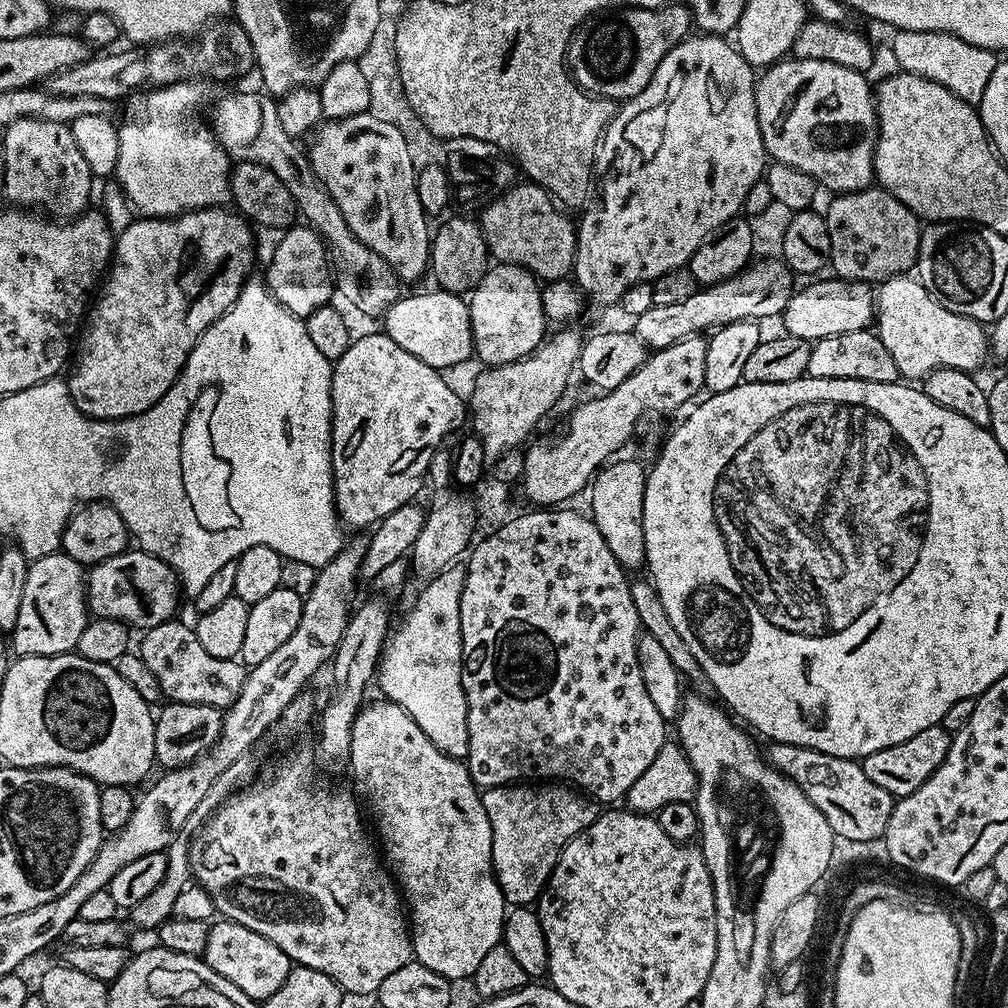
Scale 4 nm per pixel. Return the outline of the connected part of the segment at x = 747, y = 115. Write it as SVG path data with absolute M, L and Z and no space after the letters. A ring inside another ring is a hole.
M692 34L675 44L666 54L666 58L662 58L654 78L650 78L648 85L637 96L623 101L619 105L616 117L609 122L608 129L604 132L604 138L600 142L594 165L595 171L598 173L598 179L594 184L596 205L593 208L591 206L585 207L582 212L584 217L578 220L576 260L572 264L574 283L589 301L597 300L600 304L615 305L621 294L630 290L630 286L647 284L662 274L666 274L666 270L685 267L694 254L694 250L698 250L700 243L715 228L722 226L722 222L732 219L743 209L744 199L750 191L750 186L754 186L754 182L762 179L766 171L766 153L762 142L762 130L758 126L758 118L756 117L756 81L758 76L752 65L746 62L746 58L742 58L740 51L729 41L727 44L724 40L727 39L720 34Z

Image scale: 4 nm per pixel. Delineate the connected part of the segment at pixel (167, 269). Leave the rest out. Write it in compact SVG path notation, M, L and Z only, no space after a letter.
M217 206L181 212L180 215L171 218L136 218L133 219L130 226L126 226L126 230L122 230L115 237L110 267L102 284L104 293L100 297L97 295L94 303L87 309L86 323L79 333L78 347L74 352L72 373L67 373L66 376L70 398L82 414L92 416L95 420L125 420L128 416L140 416L146 410L150 410L150 406L154 406L162 398L162 394L166 394L166 390L170 390L170 386L184 369L186 358L190 358L200 335L215 320L222 318L222 314L226 314L230 310L230 306L234 306L238 294L253 275L252 231L254 228L243 215L237 214L235 211L227 212L228 210L227 207Z

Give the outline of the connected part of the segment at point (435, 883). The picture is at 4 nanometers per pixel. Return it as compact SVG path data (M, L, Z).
M379 698L371 704L365 703L360 712L354 718L352 727L352 737L350 738L350 750L346 761L347 767L352 767L352 772L356 775L356 788L354 792L362 801L363 807L372 811L372 820L376 823L376 828L380 831L379 843L382 845L382 856L386 861L387 867L394 873L403 895L406 897L406 908L410 913L410 935L412 938L412 951L415 959L430 970L442 974L450 982L464 980L475 977L478 970L478 962L490 954L492 948L501 943L504 931L504 917L506 915L506 901L502 890L498 886L495 874L492 873L492 831L490 830L490 818L484 809L481 789L476 787L472 781L472 775L468 773L468 765L463 759L448 756L410 718L410 714L402 706L398 706L393 700Z

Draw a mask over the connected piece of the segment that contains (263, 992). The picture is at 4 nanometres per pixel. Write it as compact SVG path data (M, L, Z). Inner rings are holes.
M223 918L217 919L209 927L208 937L206 938L206 950L202 957L204 963L210 966L222 978L234 982L242 994L246 994L250 999L263 1002L286 982L286 978L292 972L294 962L270 938L262 938L254 930L242 926L233 920Z

